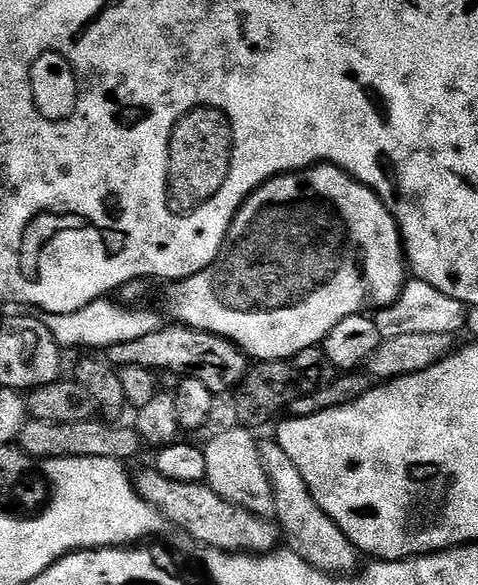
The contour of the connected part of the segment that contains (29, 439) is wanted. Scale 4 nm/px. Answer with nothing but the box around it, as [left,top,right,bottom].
[16,419,142,461]

